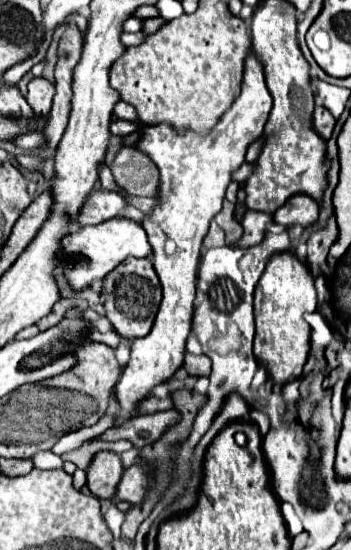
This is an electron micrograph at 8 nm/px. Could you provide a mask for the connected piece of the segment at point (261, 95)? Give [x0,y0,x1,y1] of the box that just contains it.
[115,51,273,425]

